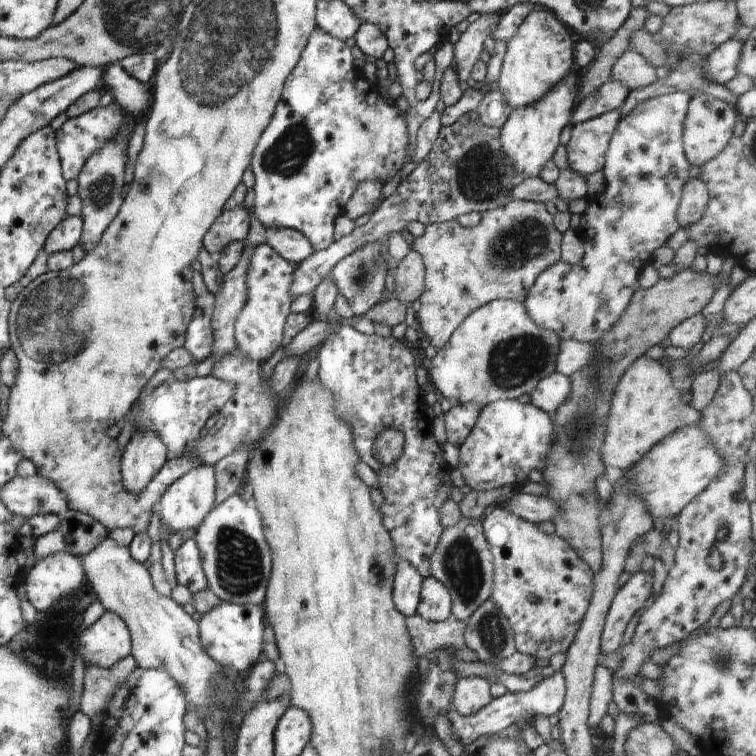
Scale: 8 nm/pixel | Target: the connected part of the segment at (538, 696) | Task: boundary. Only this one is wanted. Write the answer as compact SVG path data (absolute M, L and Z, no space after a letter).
M558 670L554 672L552 676L543 678L541 682L538 682L532 690L528 692L508 692L500 698L493 698L484 709L481 709L476 714L469 716L461 716L457 714L457 711L451 705L450 709L446 711L446 716L450 716L450 724L456 728L456 736L458 740L462 742L462 747L474 742L480 736L498 735L505 728L511 726L514 723L521 724L523 719L525 722L529 722L529 719L535 719L538 715L550 717L553 714L558 714L565 700L566 682L564 681L564 672Z

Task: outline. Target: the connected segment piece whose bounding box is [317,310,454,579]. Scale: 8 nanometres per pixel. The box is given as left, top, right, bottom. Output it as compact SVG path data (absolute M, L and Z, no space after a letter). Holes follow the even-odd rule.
M332 310L328 316L328 322L334 324L334 330L328 334L328 338L322 342L318 350L320 369L318 370L318 382L332 392L334 396L334 412L340 420L344 420L352 430L354 450L361 462L366 463L378 476L378 488L384 496L384 502L380 506L379 514L382 516L384 527L389 532L395 547L397 560L410 562L422 579L430 576L430 560L432 554L445 532L440 524L439 509L451 496L454 484L450 478L452 468L444 458L443 446L440 445L433 434L433 420L426 412L429 406L420 395L421 387L418 385L415 369L419 362L406 346L406 339L397 340L392 335L382 337L379 335L366 335L355 330L354 327L340 322L340 316ZM392 427L400 430L404 436L404 452L394 464L382 464L374 457L374 442L380 436L382 430Z

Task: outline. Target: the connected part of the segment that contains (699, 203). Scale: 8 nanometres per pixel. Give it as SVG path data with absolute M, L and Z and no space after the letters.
M690 179L684 184L682 198L680 198L676 221L680 227L694 226L700 222L706 210L708 197L704 182Z

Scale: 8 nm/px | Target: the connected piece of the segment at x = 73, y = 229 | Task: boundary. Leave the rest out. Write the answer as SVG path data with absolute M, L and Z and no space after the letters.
M66 216L47 239L44 252L48 256L64 251L72 251L83 237L83 219L81 216Z

